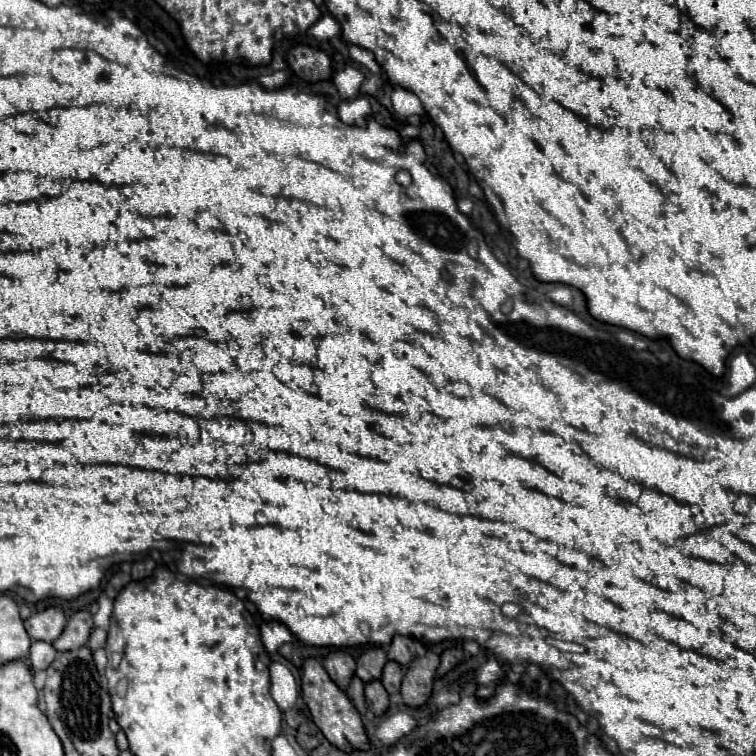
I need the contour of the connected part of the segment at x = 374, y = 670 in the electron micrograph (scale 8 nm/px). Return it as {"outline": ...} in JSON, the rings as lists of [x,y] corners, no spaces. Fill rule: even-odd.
{"outline":[[[371,647],[367,649],[359,659],[357,659],[357,671],[355,675],[363,681],[369,683],[373,679],[381,679],[381,669],[387,661],[387,655],[381,647]]]}

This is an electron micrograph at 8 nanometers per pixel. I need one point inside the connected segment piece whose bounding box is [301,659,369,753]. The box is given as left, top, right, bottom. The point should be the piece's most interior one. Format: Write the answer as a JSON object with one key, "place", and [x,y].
{"place":[331,711]}

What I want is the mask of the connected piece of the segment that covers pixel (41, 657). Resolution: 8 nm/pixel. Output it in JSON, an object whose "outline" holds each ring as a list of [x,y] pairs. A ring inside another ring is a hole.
{"outline":[[[35,641],[31,645],[31,653],[29,653],[29,661],[31,661],[31,669],[33,671],[41,671],[41,669],[47,669],[53,661],[53,657],[57,655],[57,651],[53,649],[51,643],[45,643],[45,641]]]}

